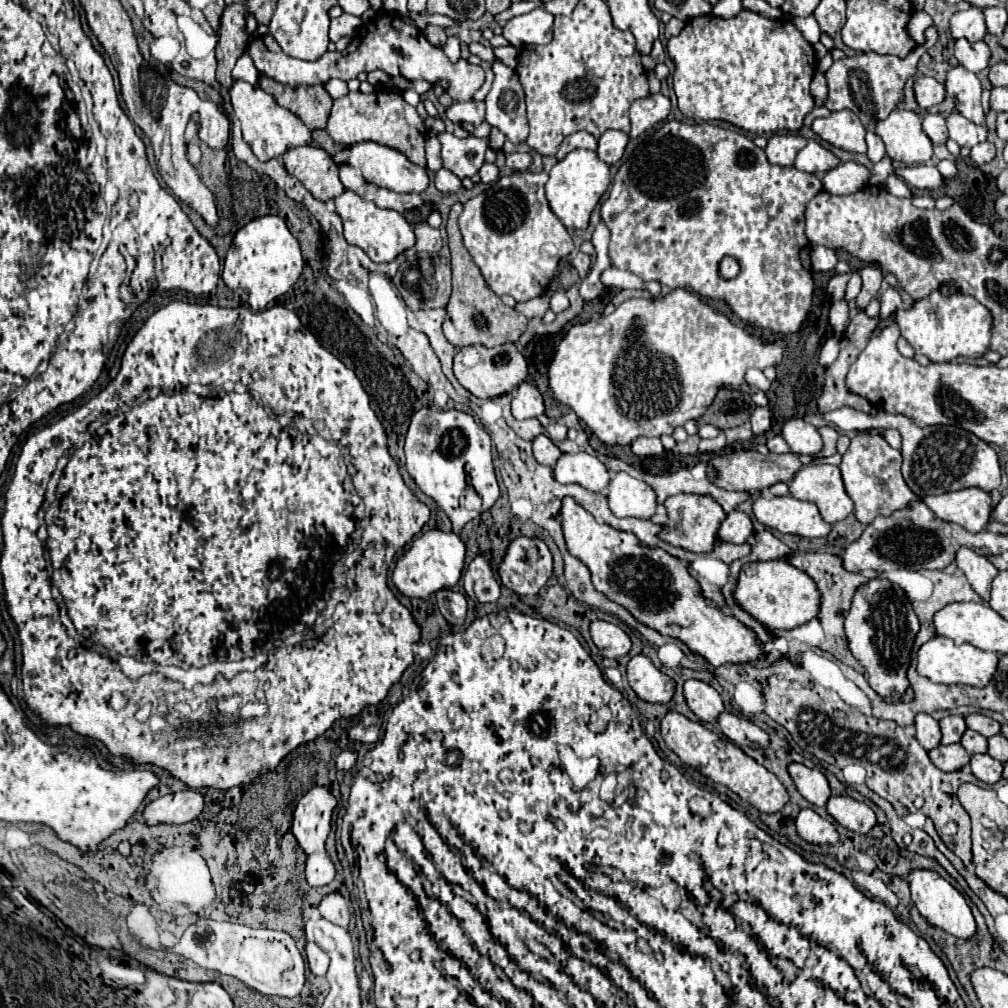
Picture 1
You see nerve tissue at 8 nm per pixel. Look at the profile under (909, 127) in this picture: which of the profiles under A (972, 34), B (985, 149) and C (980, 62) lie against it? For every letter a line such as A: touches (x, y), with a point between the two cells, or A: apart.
A: apart
B: apart
C: apart

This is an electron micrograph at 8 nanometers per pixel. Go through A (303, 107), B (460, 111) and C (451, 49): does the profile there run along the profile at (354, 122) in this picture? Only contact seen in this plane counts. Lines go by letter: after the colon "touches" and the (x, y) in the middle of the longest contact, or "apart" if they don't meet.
A: touches (328, 113)
B: apart
C: apart

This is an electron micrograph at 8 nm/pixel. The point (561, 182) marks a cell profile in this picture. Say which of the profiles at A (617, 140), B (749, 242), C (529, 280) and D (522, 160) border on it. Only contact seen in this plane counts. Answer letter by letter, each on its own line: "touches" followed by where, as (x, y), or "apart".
A: touches (600, 158)
B: touches (607, 191)
C: touches (549, 206)
D: apart

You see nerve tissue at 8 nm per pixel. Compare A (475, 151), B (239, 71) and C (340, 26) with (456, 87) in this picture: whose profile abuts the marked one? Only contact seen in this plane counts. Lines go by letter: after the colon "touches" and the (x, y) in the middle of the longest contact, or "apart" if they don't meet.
A: apart
B: touches (253, 62)
C: touches (358, 32)

